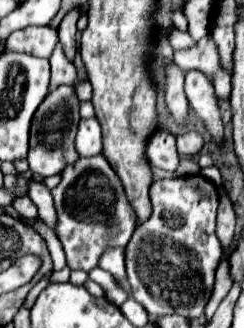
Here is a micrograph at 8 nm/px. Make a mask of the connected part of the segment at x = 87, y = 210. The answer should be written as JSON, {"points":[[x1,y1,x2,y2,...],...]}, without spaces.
{"points":[[105,156,79,158,75,164,69,164,63,170,61,184,53,188,51,194,57,210,55,234,65,248,67,266,71,270,91,272,97,268,99,258,107,248,125,248,131,240,137,226,137,214,127,200,119,176]]}

